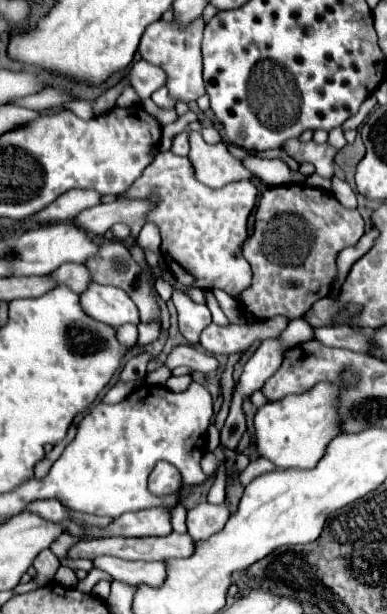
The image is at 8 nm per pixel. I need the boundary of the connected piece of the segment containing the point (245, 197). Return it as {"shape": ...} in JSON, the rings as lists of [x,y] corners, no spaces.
{"shape":[[[159,152],[123,198],[149,196],[153,190],[157,190],[161,200],[149,214],[149,222],[155,222],[161,230],[161,254],[167,258],[167,266],[177,282],[195,288],[221,288],[231,296],[245,290],[251,284],[251,268],[241,256],[241,244],[247,238],[247,218],[257,202],[255,182],[241,180],[221,190],[211,190],[197,184],[187,158]]]}

